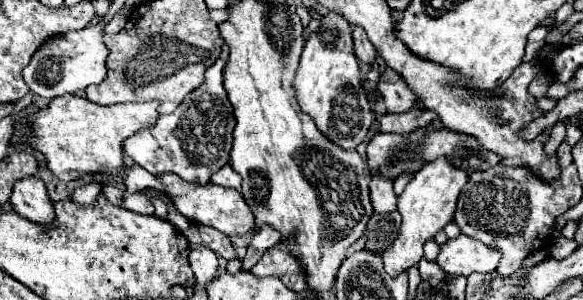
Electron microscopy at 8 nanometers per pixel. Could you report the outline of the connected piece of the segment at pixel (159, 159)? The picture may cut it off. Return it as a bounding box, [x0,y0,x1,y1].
[122,46,236,184]

